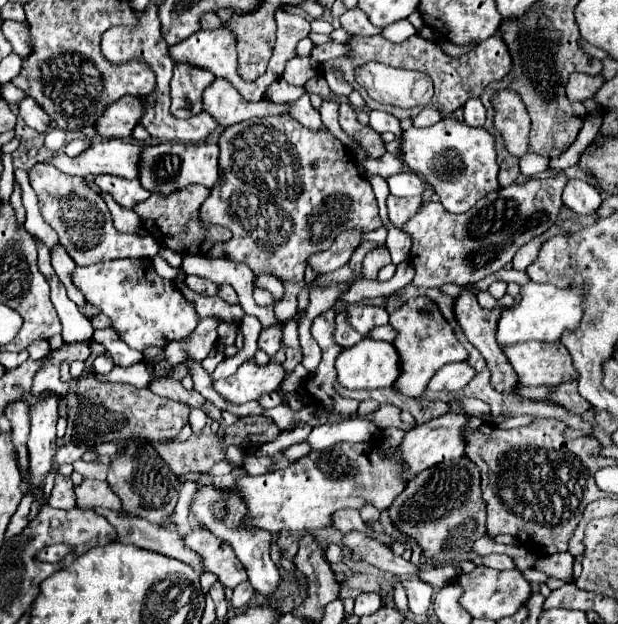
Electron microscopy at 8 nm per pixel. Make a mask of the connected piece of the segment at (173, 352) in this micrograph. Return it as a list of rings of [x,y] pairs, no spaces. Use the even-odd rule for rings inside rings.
[[[172,341],[164,347],[165,358],[172,366],[182,364],[183,359],[179,359],[179,341]]]

